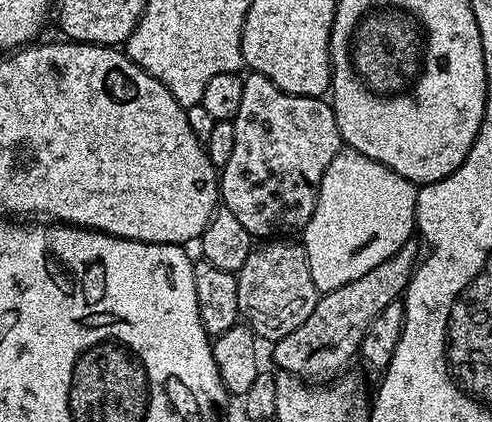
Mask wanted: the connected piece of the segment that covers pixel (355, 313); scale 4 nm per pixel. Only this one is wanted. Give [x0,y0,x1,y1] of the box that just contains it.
[271,240,421,384]

